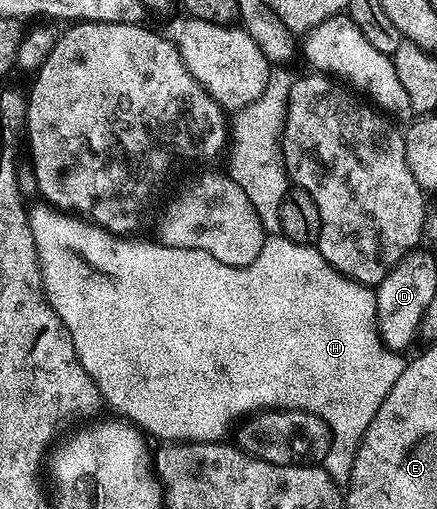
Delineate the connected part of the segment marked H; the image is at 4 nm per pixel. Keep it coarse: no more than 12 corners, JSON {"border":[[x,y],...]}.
{"border":[[32,207],[51,308],[150,439],[302,410],[352,463],[405,371],[377,295]]}

